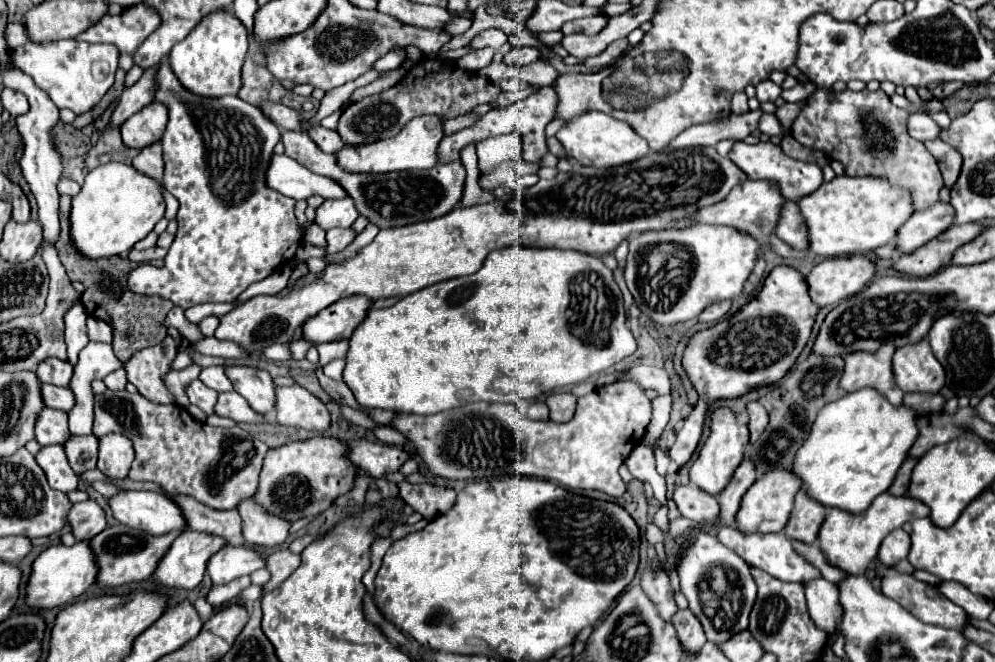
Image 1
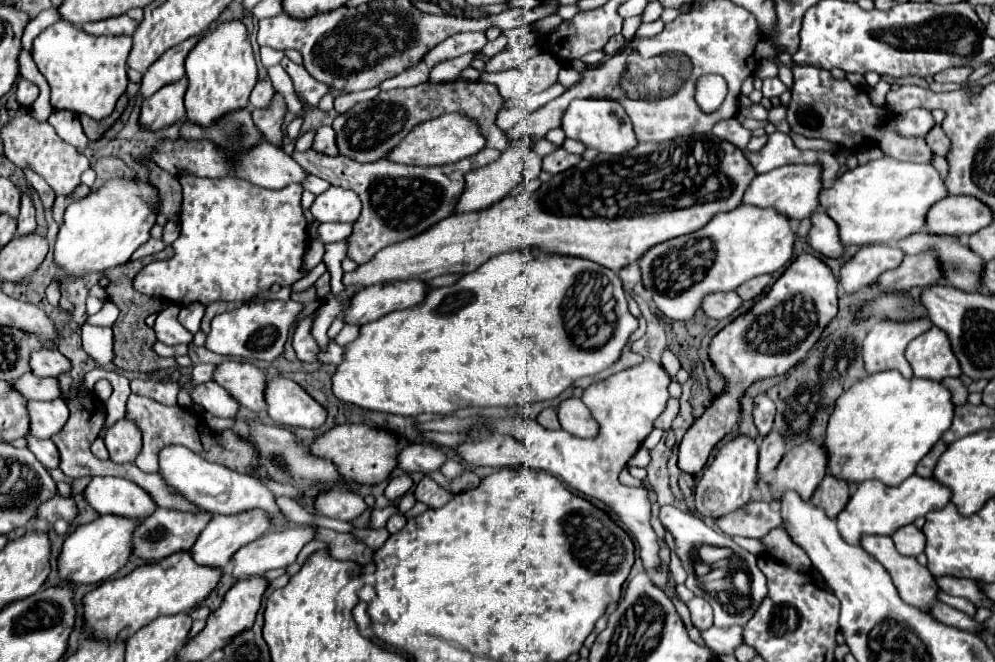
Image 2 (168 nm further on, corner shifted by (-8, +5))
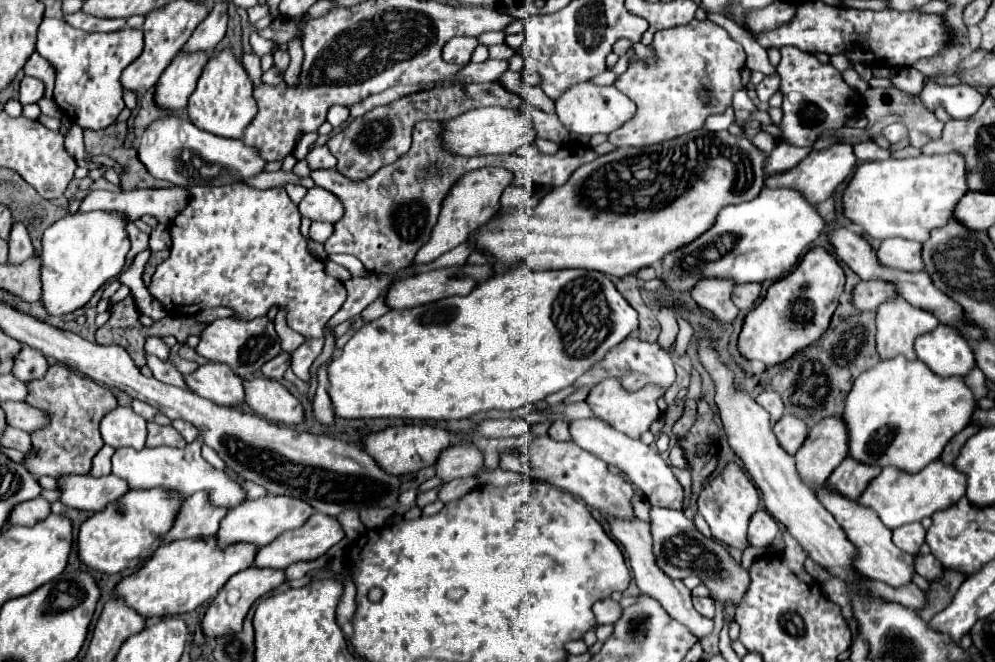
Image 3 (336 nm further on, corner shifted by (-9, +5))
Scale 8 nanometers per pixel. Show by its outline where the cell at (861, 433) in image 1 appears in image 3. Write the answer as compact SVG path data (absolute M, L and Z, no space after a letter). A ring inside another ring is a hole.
M904 356L878 362L874 368L858 376L852 392L846 398L846 410L842 418L848 424L850 456L872 466L896 466L906 472L918 472L942 454L942 448L950 442L952 436L968 426L976 406L978 404L972 390L966 386L964 376L942 378L930 372L922 360L906 360Z

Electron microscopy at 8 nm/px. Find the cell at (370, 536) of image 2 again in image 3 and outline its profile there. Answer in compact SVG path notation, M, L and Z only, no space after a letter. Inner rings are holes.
M314 512L302 528L284 532L268 546L262 546L256 554L254 566L258 566L258 568L288 568L290 564L300 562L300 560L316 560L322 554L326 554L334 544L338 544L342 538L344 538L344 528L338 522L338 518L322 516L322 512Z

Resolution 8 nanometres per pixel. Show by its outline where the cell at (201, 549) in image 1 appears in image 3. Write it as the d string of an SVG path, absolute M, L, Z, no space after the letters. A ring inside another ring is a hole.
M266 494L258 500L246 500L240 506L232 508L226 514L226 518L222 520L216 536L218 536L222 546L234 544L234 542L252 542L252 544L258 544L258 546L266 546L274 538L278 538L282 532L300 528L308 520L308 516L312 516L312 514L314 514L314 510L310 508L310 504L306 504L306 502L302 502L294 496Z

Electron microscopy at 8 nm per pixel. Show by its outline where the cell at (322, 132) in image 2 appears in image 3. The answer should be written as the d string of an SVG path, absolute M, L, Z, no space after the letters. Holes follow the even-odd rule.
M320 146L320 148L312 148L306 156L306 162L308 162L308 168L310 170L320 170L320 168L334 168L336 166L336 158L328 152L326 146Z

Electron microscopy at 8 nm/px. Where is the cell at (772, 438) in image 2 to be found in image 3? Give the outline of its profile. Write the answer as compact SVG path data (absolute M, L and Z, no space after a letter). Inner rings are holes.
M784 414L776 424L774 424L774 434L780 442L780 446L788 452L788 454L796 454L798 448L804 444L806 436L808 436L808 428L804 420L798 420L796 416Z

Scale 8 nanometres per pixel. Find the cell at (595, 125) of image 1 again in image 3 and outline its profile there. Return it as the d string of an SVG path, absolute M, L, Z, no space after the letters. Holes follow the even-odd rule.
M578 82L572 84L558 100L556 100L556 114L566 130L576 134L610 134L612 130L620 128L628 122L636 112L634 102L618 92L614 86L598 86L592 82Z

